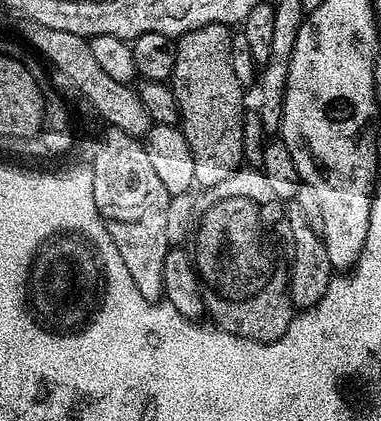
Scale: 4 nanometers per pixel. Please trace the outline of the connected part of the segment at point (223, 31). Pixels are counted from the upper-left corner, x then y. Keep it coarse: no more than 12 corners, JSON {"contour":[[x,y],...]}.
{"contour":[[234,32],[176,40],[170,81],[201,189],[245,163]]}

